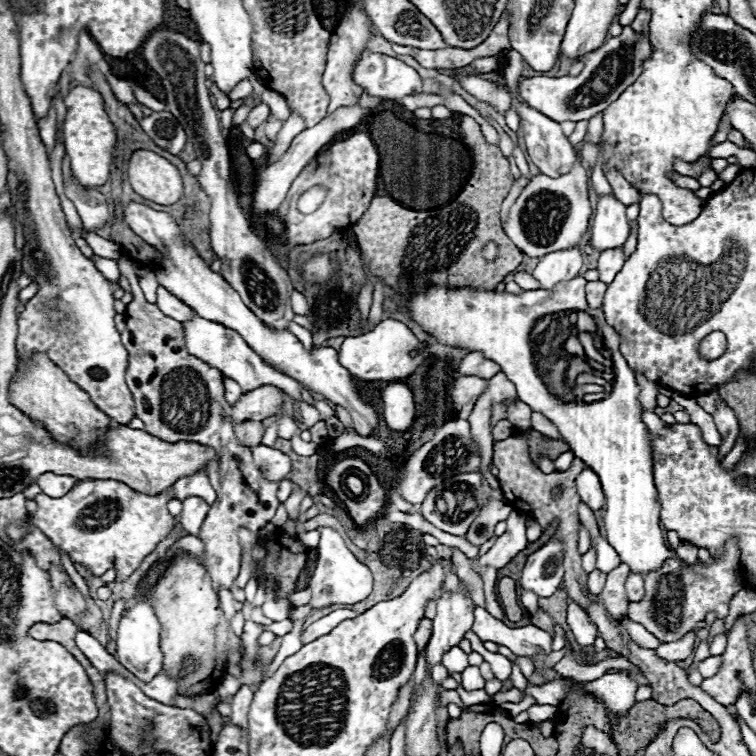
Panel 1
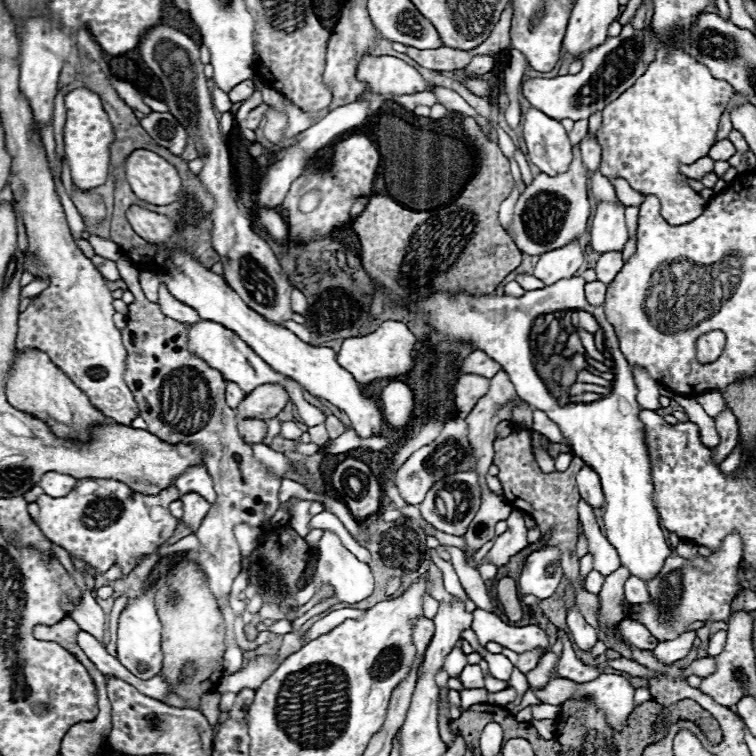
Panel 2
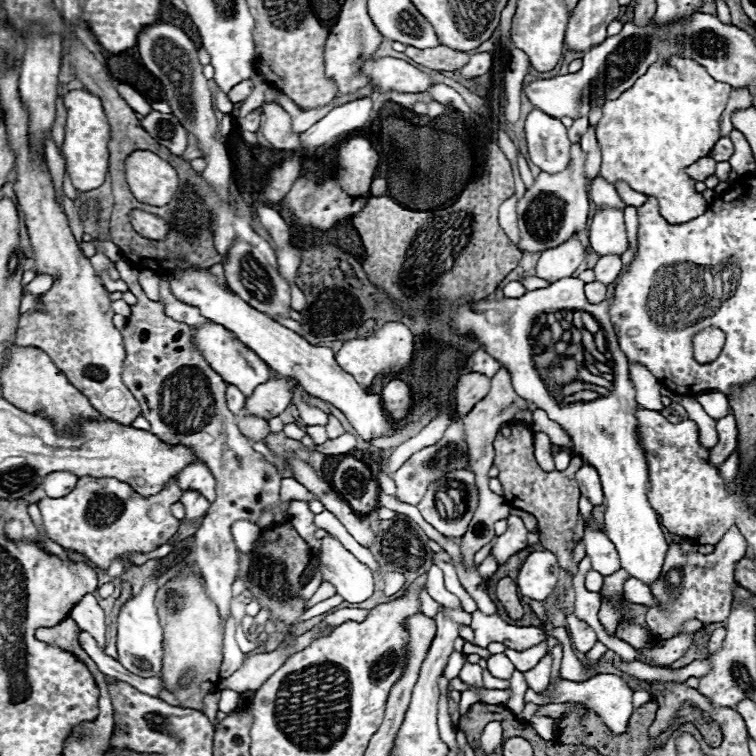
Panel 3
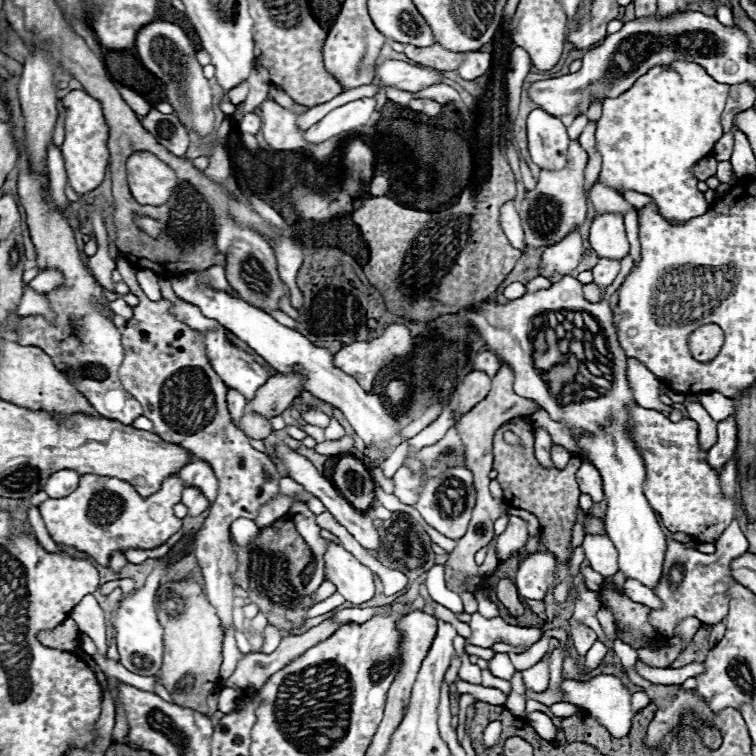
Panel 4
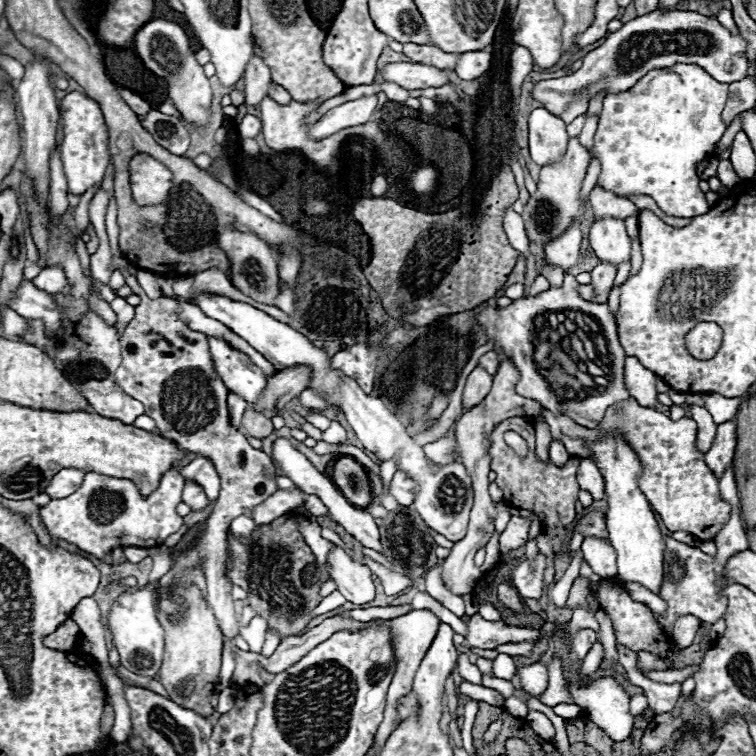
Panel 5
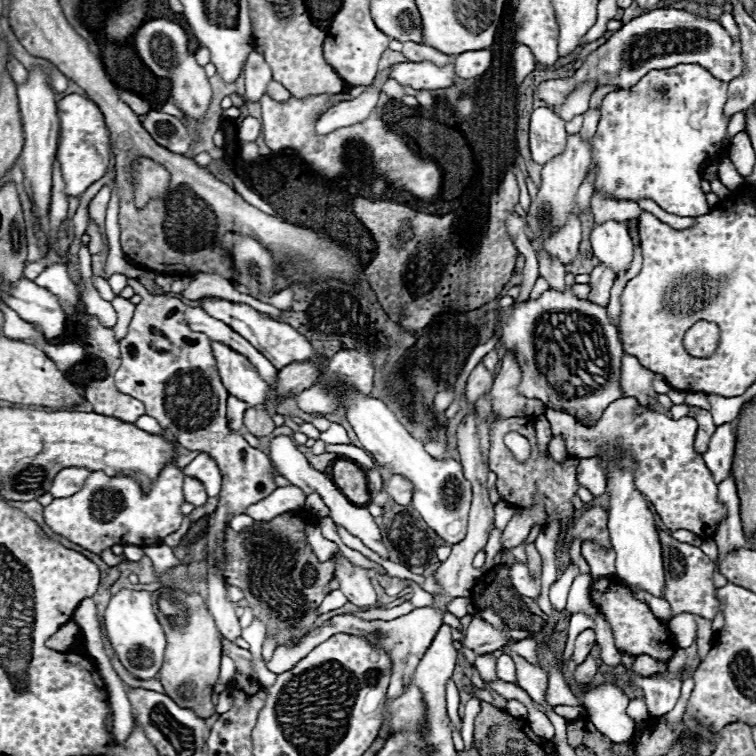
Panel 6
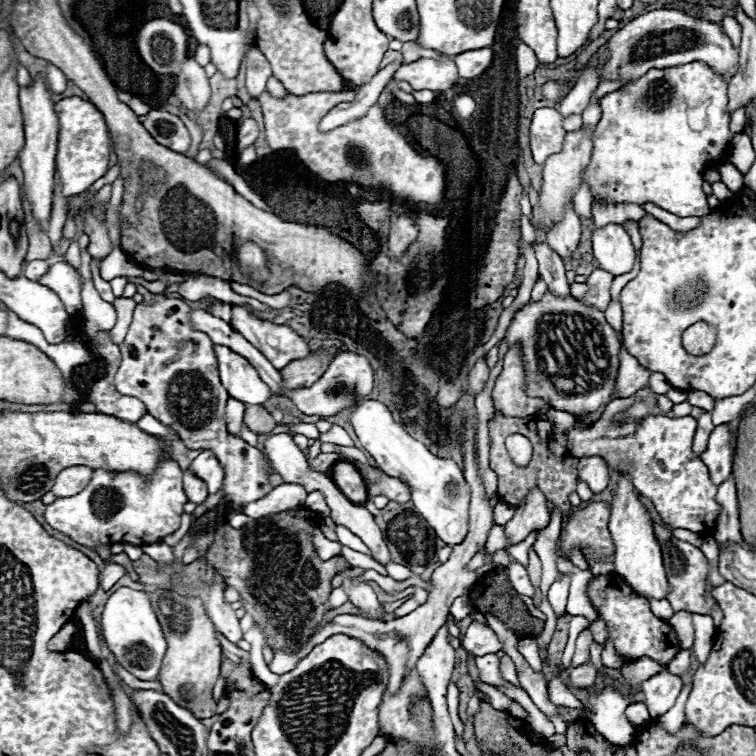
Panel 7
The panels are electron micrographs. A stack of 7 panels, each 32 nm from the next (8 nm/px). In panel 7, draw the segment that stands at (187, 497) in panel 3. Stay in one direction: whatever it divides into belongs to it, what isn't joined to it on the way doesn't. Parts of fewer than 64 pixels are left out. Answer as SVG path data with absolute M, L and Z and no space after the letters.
M184 472L184 492L188 496L188 502L194 502L194 504L202 504L208 498L206 484L200 478L192 476L190 472Z

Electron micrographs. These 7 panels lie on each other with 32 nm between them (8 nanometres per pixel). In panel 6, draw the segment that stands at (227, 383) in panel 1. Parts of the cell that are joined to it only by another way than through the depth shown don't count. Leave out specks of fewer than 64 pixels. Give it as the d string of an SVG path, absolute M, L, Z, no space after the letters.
M236 396L228 398L228 425L234 431L240 431L243 427L243 415L246 410L246 402L238 400Z

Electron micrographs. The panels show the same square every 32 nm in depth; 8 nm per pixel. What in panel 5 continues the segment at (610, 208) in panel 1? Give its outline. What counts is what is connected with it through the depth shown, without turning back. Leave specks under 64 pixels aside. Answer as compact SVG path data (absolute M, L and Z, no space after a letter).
M602 218L596 220L590 228L590 244L600 260L612 264L622 264L630 260L630 238L620 218Z

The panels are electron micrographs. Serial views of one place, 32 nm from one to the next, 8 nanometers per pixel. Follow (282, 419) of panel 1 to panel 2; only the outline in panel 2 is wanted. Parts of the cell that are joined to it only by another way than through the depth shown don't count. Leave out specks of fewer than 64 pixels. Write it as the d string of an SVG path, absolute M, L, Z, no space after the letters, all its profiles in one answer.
M286 420L286 422L280 424L280 434L282 434L284 438L288 438L288 440L294 440L294 438L300 438L300 436L302 436L302 428L300 428L296 422Z

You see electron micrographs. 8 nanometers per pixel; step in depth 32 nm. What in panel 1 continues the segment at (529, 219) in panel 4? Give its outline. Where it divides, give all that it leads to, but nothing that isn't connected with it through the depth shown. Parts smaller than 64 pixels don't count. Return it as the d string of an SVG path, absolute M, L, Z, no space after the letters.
M578 160L572 172L560 178L548 178L544 174L534 176L530 184L522 190L522 194L516 198L516 202L512 204L506 222L502 222L502 228L506 236L526 256L542 258L550 252L570 250L578 246L580 238L588 230L590 216L592 216L592 208L588 200L588 174Z

